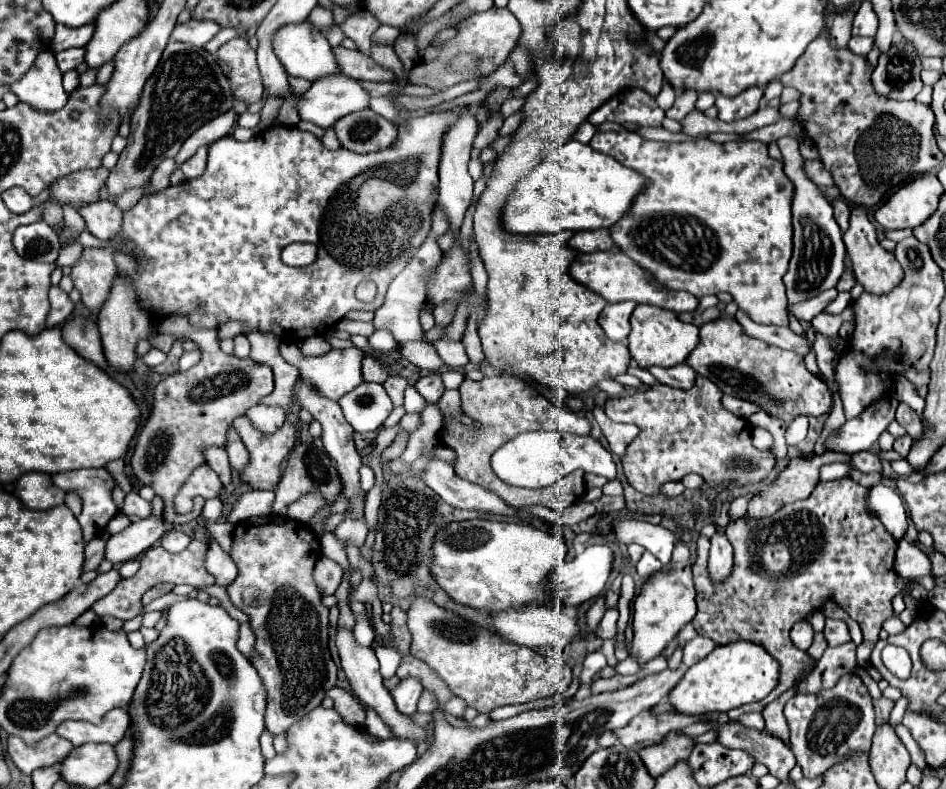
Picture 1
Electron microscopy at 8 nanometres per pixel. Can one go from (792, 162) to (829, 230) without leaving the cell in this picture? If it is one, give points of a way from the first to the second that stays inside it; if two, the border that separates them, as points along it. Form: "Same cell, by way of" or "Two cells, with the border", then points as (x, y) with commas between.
Same cell, by way of (825, 216)

